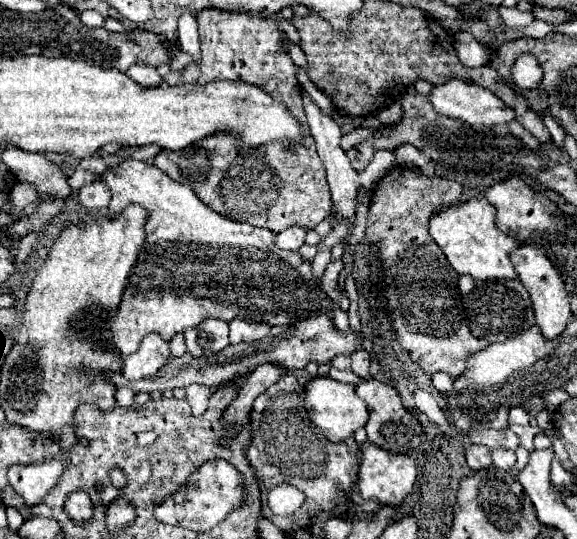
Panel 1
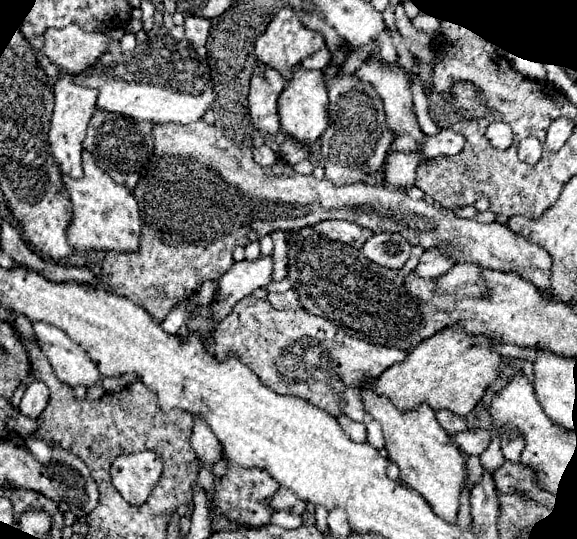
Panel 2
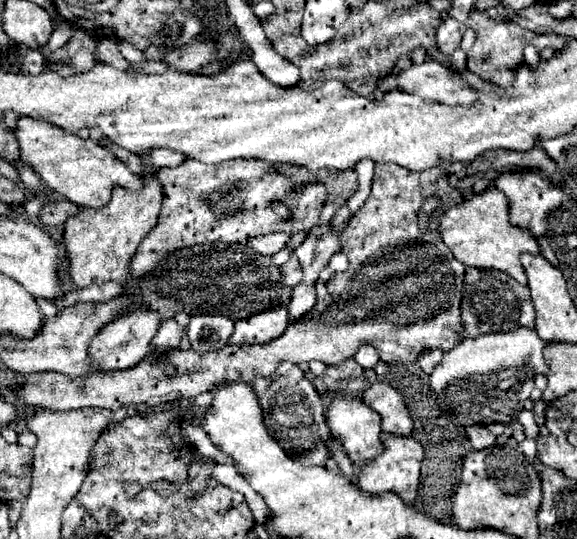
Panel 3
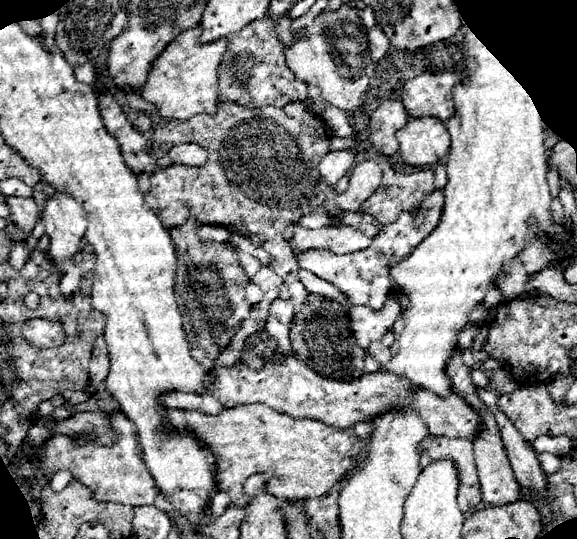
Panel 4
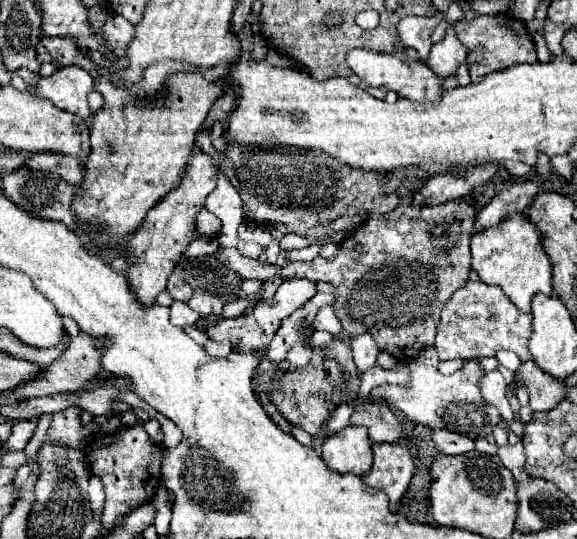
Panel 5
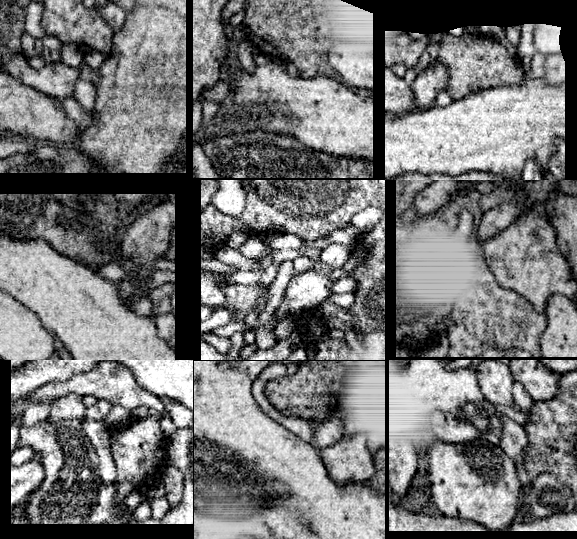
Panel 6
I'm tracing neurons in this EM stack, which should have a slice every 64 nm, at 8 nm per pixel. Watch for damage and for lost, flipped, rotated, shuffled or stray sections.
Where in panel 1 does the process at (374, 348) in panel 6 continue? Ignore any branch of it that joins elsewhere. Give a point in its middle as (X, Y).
(361, 360)

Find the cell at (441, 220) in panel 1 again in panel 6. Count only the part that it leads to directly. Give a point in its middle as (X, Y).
(525, 259)

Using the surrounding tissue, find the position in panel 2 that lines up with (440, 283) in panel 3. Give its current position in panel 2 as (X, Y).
(161, 186)

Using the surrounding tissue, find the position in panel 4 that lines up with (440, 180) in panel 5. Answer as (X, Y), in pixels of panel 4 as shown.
(144, 169)

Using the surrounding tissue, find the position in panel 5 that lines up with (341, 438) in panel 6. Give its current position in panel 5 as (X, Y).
(339, 436)

